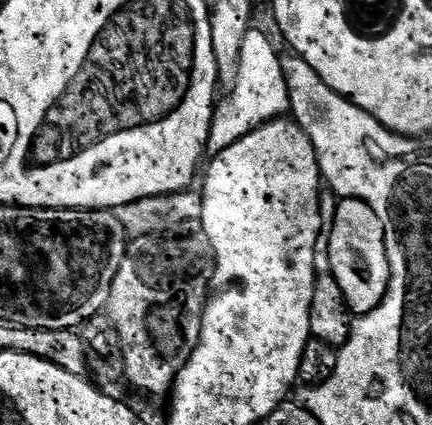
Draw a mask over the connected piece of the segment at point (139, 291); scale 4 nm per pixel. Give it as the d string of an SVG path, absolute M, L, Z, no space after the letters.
M201 219L129 241L124 262L118 268L116 278L110 282L105 306L114 324L114 332L120 334L120 346L124 350L125 383L150 396L165 397L173 389L180 370L184 370L200 342L202 316L206 312L206 301L212 295L215 267L214 246L202 228Z

